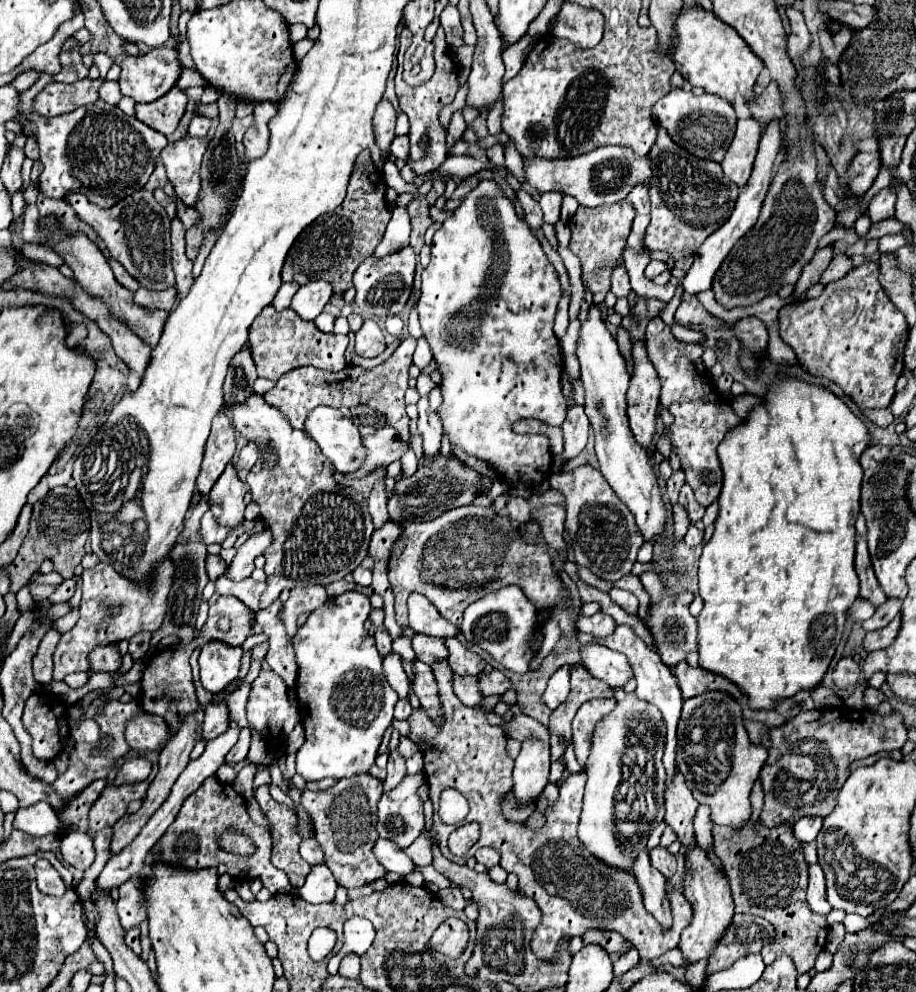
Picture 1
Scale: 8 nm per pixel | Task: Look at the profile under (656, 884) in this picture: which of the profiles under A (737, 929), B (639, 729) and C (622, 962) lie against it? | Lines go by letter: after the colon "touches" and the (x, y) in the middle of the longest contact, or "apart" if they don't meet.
A: apart
B: touches (636, 858)
C: apart

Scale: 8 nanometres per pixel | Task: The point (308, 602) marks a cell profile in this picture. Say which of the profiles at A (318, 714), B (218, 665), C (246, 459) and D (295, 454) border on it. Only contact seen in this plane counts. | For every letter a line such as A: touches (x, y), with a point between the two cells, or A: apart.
A: touches (318, 606)
B: apart
C: apart
D: touches (308, 583)

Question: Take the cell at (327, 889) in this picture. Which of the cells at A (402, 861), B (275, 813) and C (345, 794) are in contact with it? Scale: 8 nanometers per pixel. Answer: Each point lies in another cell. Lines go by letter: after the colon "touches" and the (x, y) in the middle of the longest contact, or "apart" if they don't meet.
A: apart
B: touches (305, 879)
C: touches (331, 872)

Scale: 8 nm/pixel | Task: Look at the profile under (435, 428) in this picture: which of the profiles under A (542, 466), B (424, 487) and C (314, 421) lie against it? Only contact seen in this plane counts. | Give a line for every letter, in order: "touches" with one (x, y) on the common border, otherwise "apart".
A: touches (438, 420)
B: touches (431, 456)
C: apart

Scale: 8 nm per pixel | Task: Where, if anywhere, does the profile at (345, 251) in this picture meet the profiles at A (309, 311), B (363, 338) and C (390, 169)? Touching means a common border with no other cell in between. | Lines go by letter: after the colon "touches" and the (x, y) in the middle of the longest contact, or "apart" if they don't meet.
A: touches (320, 279)
B: apart
C: touches (383, 178)

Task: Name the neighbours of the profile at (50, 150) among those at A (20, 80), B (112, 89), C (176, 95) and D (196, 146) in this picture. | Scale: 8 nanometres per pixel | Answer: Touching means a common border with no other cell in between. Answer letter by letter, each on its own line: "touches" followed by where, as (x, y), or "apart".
A: touches (32, 84)
B: touches (107, 102)
C: touches (150, 126)
D: touches (161, 150)

